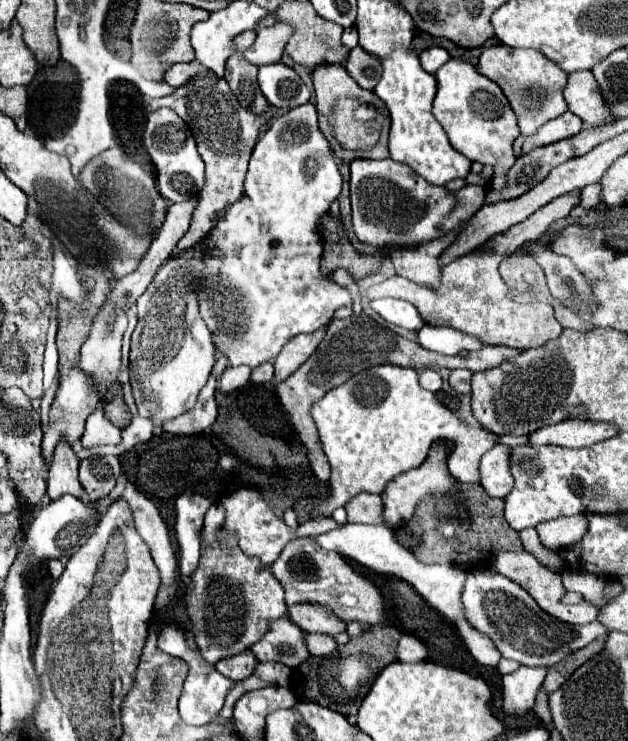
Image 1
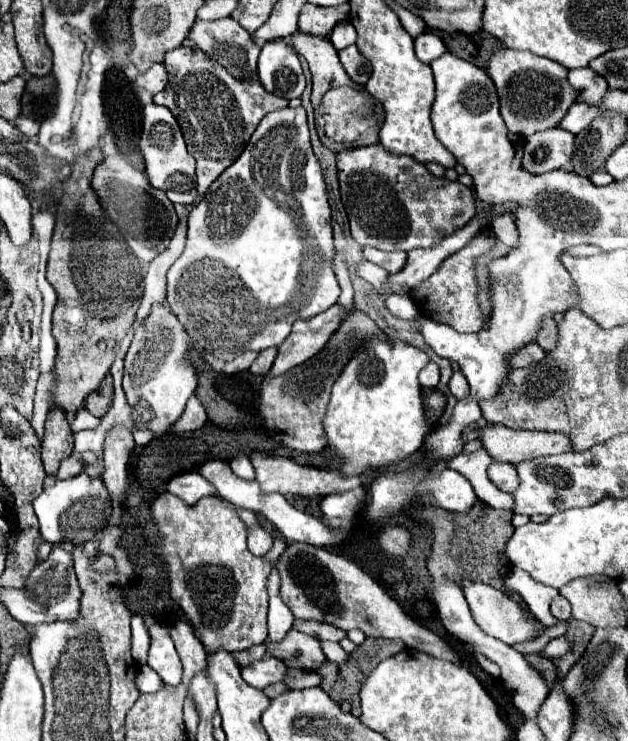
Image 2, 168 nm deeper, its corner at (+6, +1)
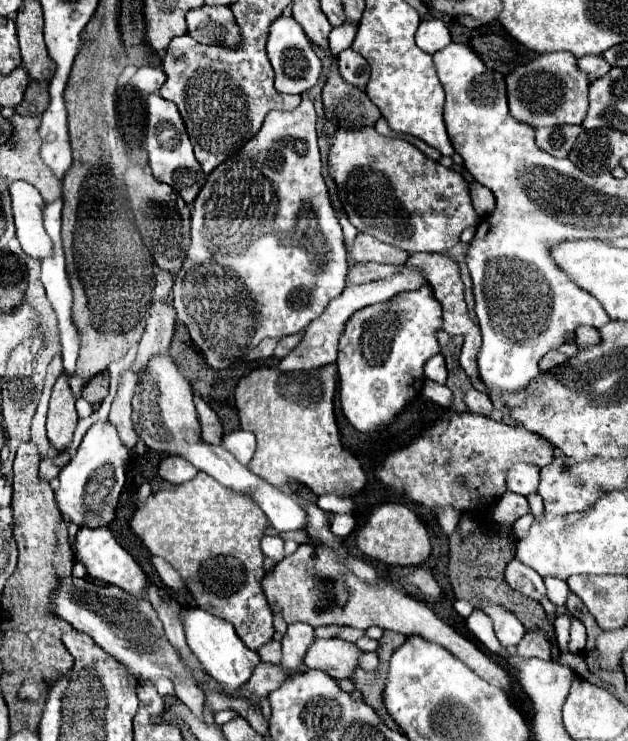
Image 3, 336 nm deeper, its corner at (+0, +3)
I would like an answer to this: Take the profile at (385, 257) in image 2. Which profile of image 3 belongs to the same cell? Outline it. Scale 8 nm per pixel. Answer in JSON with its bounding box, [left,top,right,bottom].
[350,234,408,266]

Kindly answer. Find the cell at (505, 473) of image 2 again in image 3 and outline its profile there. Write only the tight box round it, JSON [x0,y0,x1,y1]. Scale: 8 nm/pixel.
[506,464,540,496]

